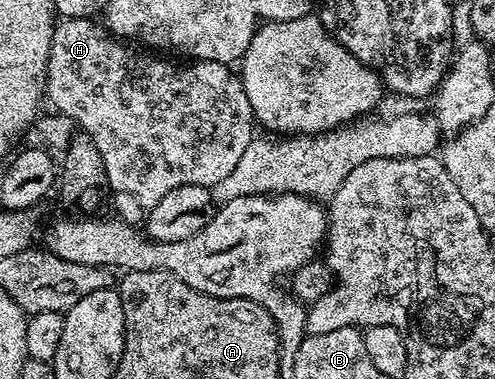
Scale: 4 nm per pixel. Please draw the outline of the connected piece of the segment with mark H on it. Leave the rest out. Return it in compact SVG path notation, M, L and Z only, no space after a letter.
M66 17L58 20L53 26L53 42L49 52L49 70L45 72L45 87L47 90L47 101L54 110L63 115L67 115L73 120L74 126L80 132L86 133L95 143L95 147L101 156L100 168L103 172L104 180L110 185L113 193L131 195L145 210L155 207L163 195L175 191L179 187L188 185L204 185L212 187L218 185L230 171L235 171L235 166L239 163L243 151L253 142L255 136L255 118L251 111L251 103L247 99L247 93L243 91L243 83L236 72L233 73L228 64L224 61L193 61L192 63L181 63L185 65L172 65L169 61L160 61L160 56L140 57L137 53L132 53L118 38L114 37L104 24L88 17Z

